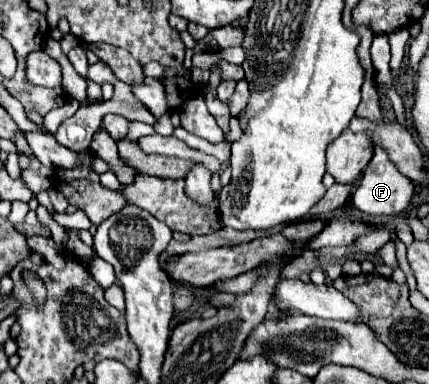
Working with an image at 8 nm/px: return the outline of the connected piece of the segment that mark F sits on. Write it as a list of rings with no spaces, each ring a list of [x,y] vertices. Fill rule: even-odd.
[[[379,146],[375,148],[375,154],[369,162],[369,166],[363,172],[361,184],[353,194],[353,206],[359,212],[365,214],[375,214],[375,216],[389,216],[389,214],[401,214],[405,212],[405,208],[409,206],[413,196],[413,184],[409,178],[405,178],[397,166],[393,166],[393,162],[389,160],[389,156],[385,154],[385,150],[381,150]]]

